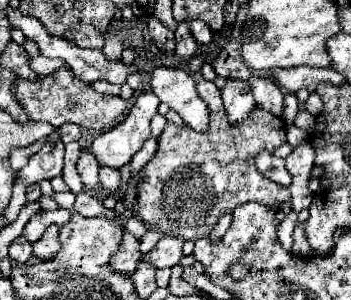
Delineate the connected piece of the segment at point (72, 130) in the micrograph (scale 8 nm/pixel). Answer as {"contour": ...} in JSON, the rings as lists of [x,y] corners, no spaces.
{"contour":[[[65,123],[59,127],[59,135],[61,135],[61,141],[65,145],[71,141],[79,141],[81,139],[81,127],[75,123]]]}

